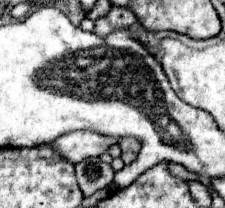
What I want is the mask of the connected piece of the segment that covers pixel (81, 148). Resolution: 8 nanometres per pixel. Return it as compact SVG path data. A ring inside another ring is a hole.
M70 132L68 136L60 136L60 140L52 142L52 150L72 164L78 164L80 160L100 156L108 150L110 144L116 144L116 138L100 136L96 132Z

